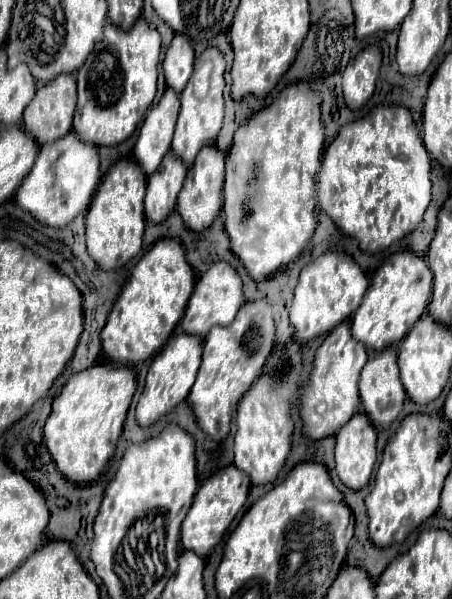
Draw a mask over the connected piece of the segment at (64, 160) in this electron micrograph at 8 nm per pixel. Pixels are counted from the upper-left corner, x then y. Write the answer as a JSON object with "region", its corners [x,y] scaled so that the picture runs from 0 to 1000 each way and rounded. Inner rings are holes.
{"region":[[[153,219],[144,229],[100,239],[86,249],[82,269],[64,285],[64,295],[38,316],[38,342],[82,362],[91,372],[113,379],[153,376],[206,332],[206,322],[219,309],[219,255],[201,239],[179,235],[166,219]]]}

